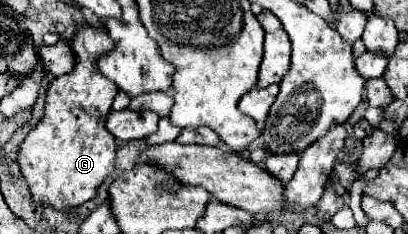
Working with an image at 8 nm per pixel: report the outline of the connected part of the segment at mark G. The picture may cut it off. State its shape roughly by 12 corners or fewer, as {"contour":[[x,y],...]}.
{"contour":[[78,24],[18,162],[32,198],[70,210],[112,174],[98,70],[104,24]]}

